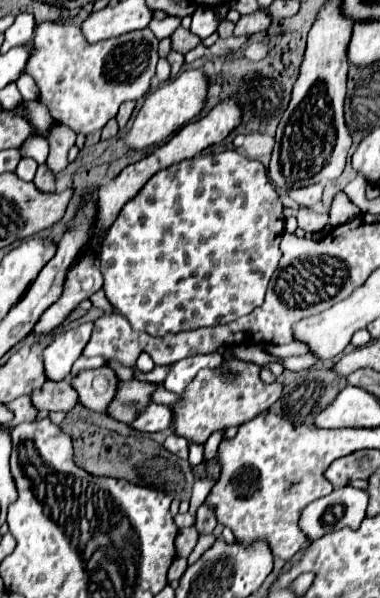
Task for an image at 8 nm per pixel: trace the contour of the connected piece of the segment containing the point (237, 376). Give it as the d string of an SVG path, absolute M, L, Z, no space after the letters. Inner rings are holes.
M225 359L225 367L221 367L221 371L199 371L193 383L189 383L189 387L185 387L185 391L179 395L179 401L171 405L173 433L187 439L189 443L205 445L211 433L239 427L245 421L251 421L261 411L267 411L281 397L283 387L279 383L265 385L259 379L259 371L261 367L237 359ZM227 373L233 375L231 381L227 379Z

